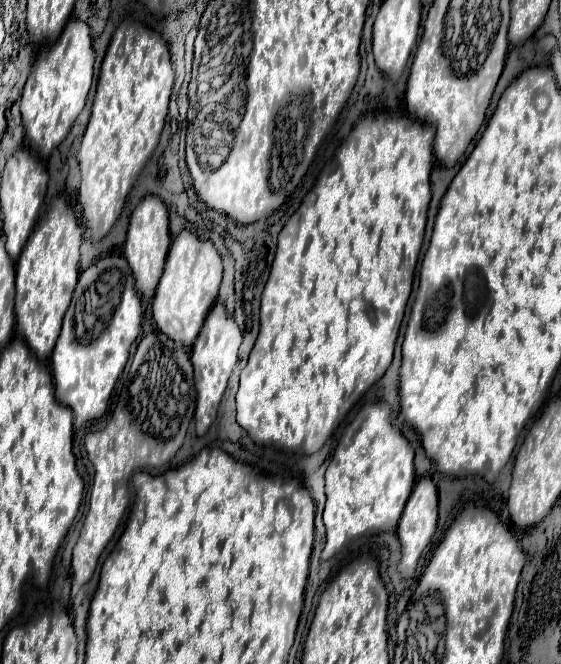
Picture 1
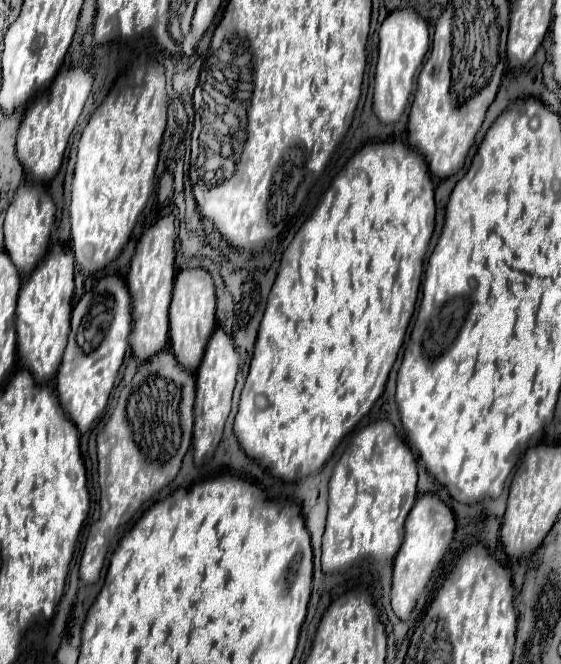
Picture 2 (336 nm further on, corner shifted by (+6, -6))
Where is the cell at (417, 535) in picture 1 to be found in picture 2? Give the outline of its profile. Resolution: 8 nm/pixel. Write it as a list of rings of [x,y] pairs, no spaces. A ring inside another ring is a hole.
[[[424,494],[416,500],[414,508],[406,518],[406,534],[404,542],[394,558],[394,578],[392,578],[392,610],[400,620],[408,620],[416,598],[426,588],[432,572],[438,568],[442,556],[446,554],[452,536],[454,536],[454,514],[452,510],[436,496]]]

